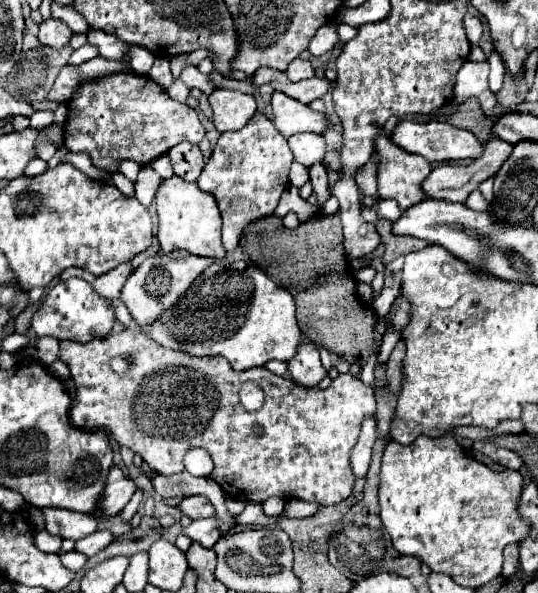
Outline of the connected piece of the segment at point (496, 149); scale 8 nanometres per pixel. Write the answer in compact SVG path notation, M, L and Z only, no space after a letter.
M494 137L494 139L490 139L486 143L482 155L478 159L474 159L474 161L470 161L466 165L440 165L430 173L430 177L422 183L422 187L434 199L444 199L444 201L450 201L450 203L464 203L468 199L470 191L474 191L482 181L486 181L486 179L490 179L490 177L494 177L498 173L502 163L510 157L512 149L514 147L510 143L502 141L500 137Z

